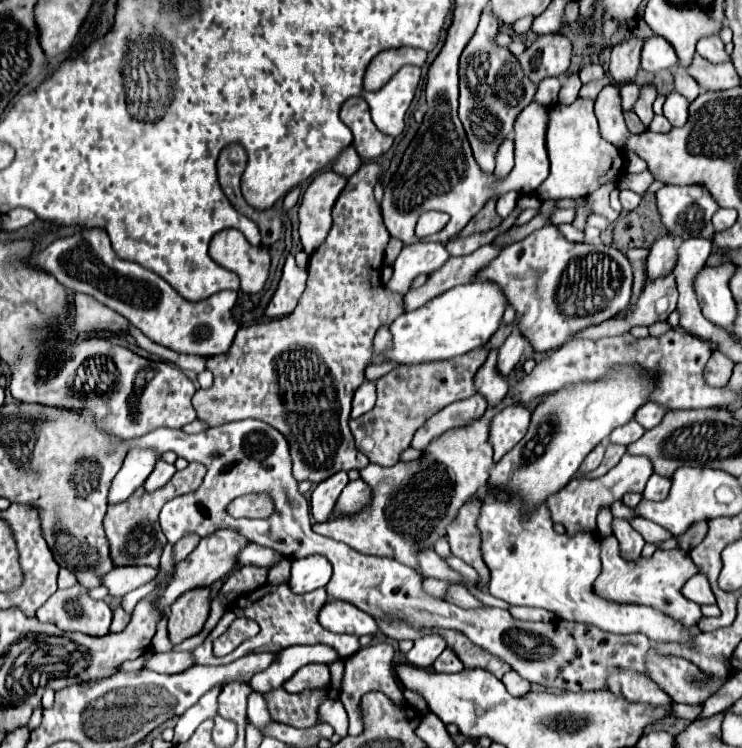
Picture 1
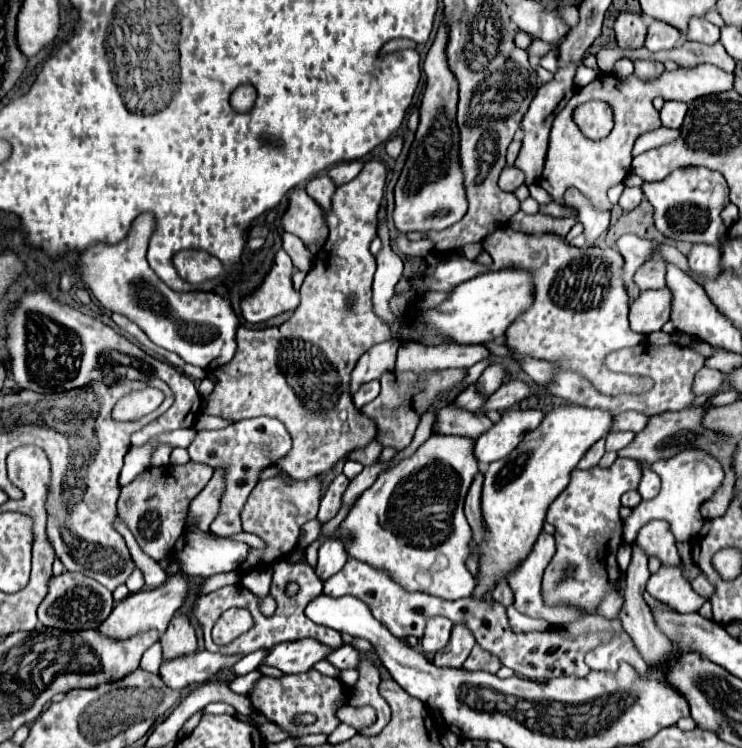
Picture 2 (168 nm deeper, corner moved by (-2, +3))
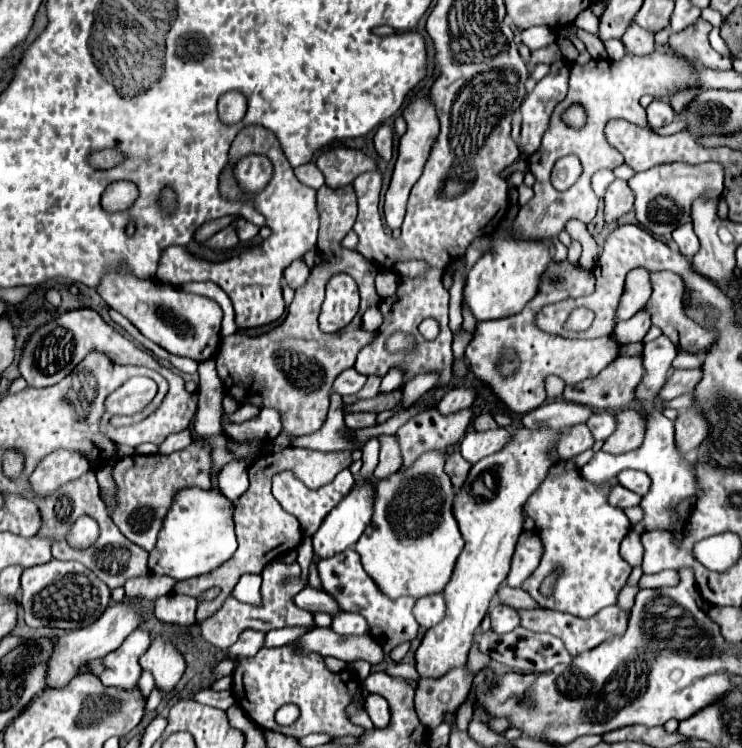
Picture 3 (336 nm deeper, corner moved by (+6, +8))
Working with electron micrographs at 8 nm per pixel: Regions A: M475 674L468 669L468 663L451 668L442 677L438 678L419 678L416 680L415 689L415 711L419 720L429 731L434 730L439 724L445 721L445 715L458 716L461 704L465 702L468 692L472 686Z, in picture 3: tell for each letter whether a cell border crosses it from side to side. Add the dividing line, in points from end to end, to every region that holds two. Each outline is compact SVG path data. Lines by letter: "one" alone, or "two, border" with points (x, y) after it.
A: one

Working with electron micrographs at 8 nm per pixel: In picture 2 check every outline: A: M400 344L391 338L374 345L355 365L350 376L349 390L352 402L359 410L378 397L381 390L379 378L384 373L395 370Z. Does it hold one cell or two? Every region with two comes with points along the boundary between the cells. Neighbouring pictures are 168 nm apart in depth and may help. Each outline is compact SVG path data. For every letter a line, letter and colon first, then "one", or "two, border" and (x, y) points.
A: two, border (378, 379), (374, 378), (364, 382), (352, 396)

